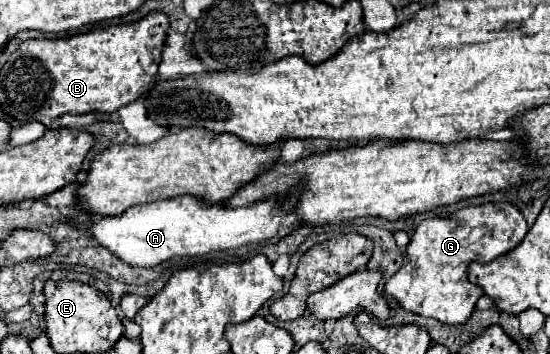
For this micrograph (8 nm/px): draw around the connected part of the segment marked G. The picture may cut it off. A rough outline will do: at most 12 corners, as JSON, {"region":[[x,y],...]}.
{"region":[[509,202],[427,218],[385,292],[409,312],[467,322],[483,290],[467,264],[527,230]]}

